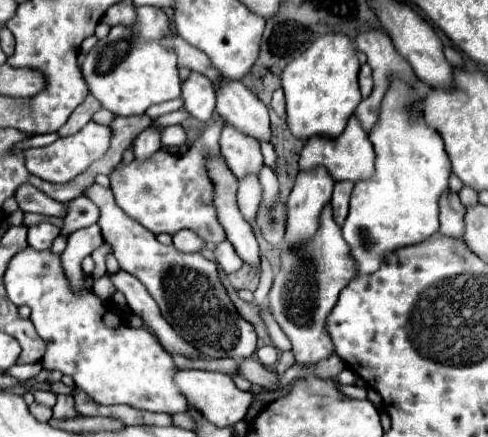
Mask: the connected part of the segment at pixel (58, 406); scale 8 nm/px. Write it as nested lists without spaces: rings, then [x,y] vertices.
[[[57,395],[57,403],[53,407],[53,419],[75,419],[75,399],[73,395]]]

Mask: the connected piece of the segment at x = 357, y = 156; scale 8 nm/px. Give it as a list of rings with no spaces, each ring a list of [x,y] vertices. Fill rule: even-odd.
[[[353,115],[349,119],[345,131],[337,139],[329,139],[329,137],[323,137],[323,135],[315,135],[315,137],[307,139],[305,147],[301,151],[299,167],[301,169],[313,169],[317,165],[325,165],[335,181],[353,181],[355,183],[355,181],[371,175],[373,159],[375,159],[375,153],[373,153],[373,145],[369,141],[369,135],[361,127],[361,121]]]

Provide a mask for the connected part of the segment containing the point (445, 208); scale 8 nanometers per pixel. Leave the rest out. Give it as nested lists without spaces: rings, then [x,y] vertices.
[[[447,189],[441,197],[439,197],[439,233],[447,235],[447,237],[455,237],[461,239],[463,235],[463,215],[465,215],[465,207],[459,201],[459,195],[453,193],[451,189]]]

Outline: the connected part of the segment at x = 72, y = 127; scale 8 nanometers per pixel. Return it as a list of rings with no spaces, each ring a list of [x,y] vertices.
[[[91,95],[85,97],[85,101],[71,113],[71,117],[67,119],[67,123],[59,129],[59,135],[65,137],[65,135],[71,135],[71,133],[77,133],[79,127],[83,127],[87,121],[91,121],[91,115],[99,109],[99,101],[93,99]]]

